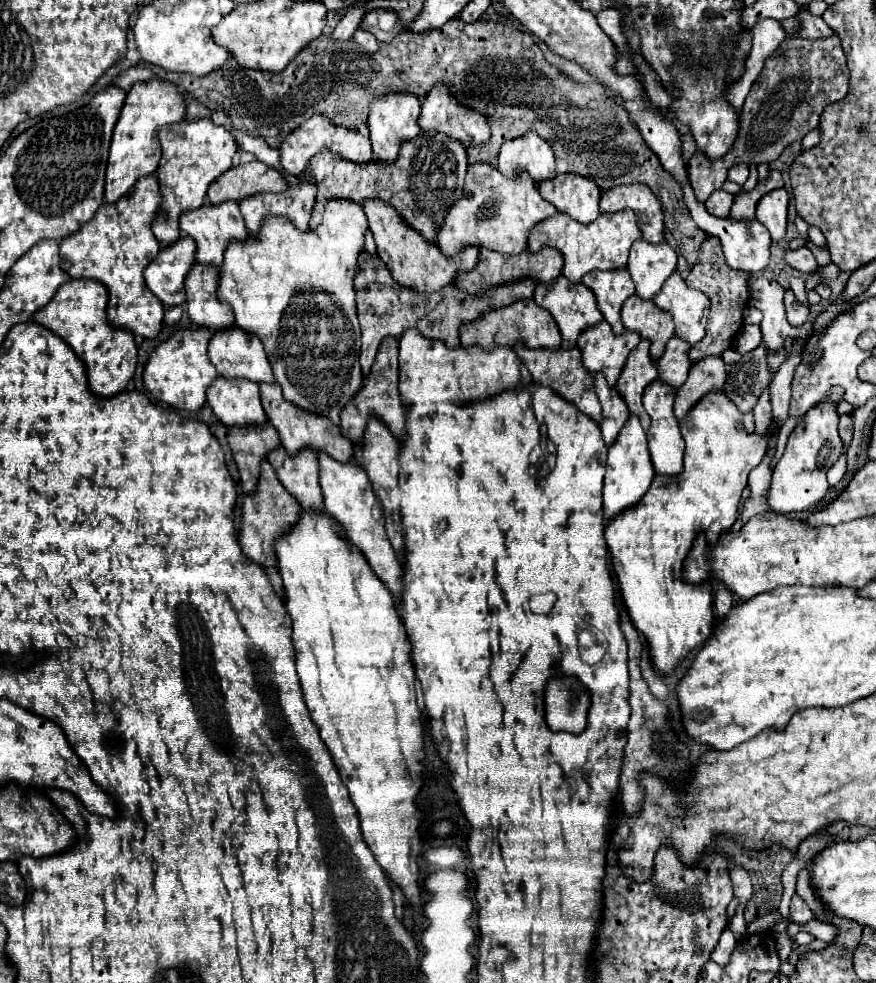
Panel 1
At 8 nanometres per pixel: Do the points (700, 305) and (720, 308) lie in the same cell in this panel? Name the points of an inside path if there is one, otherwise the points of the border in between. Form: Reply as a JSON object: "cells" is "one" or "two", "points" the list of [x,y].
{"cells":"two","points":[[684,274],[686,284],[690,288],[704,292],[711,302],[706,335],[703,340],[691,345]]}

